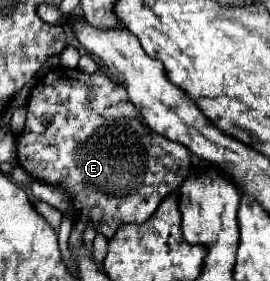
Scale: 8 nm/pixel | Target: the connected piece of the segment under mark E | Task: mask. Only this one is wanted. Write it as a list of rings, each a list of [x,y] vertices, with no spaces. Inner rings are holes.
[[[63,66],[59,68],[53,68],[49,70],[39,82],[37,86],[31,90],[29,94],[29,100],[27,100],[27,122],[25,122],[25,130],[23,134],[17,138],[17,154],[19,154],[19,164],[25,172],[29,172],[33,176],[33,180],[41,180],[41,182],[49,182],[49,184],[55,184],[59,186],[61,190],[65,190],[69,196],[71,196],[71,202],[73,202],[73,208],[77,212],[77,220],[79,222],[91,222],[95,224],[97,232],[101,232],[107,240],[113,238],[113,234],[117,232],[119,226],[123,224],[143,224],[155,210],[157,206],[161,204],[161,200],[169,194],[175,194],[177,188],[181,186],[181,182],[189,176],[189,170],[191,170],[191,154],[189,150],[183,146],[183,144],[177,144],[177,142],[171,142],[167,138],[163,138],[161,134],[155,134],[145,122],[143,122],[143,116],[139,114],[139,110],[129,102],[129,96],[127,96],[127,90],[115,82],[107,72],[103,70],[97,70],[93,74],[87,74],[87,72],[81,72],[81,70],[65,70]]]

